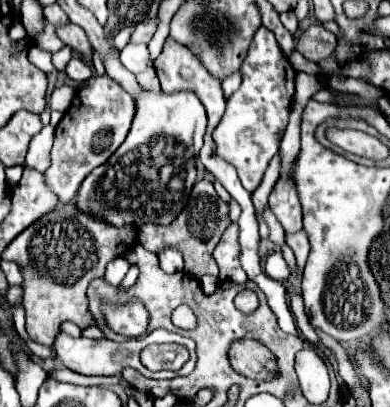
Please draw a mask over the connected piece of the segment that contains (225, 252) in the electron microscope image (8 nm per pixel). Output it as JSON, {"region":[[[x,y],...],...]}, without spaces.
{"region":[[[231,223],[227,233],[221,237],[221,243],[213,251],[213,257],[219,265],[220,281],[229,280],[235,281],[235,283],[245,283],[247,281],[247,275],[245,275],[245,271],[241,267],[241,261],[239,261],[239,253],[241,253],[239,225]]]}

